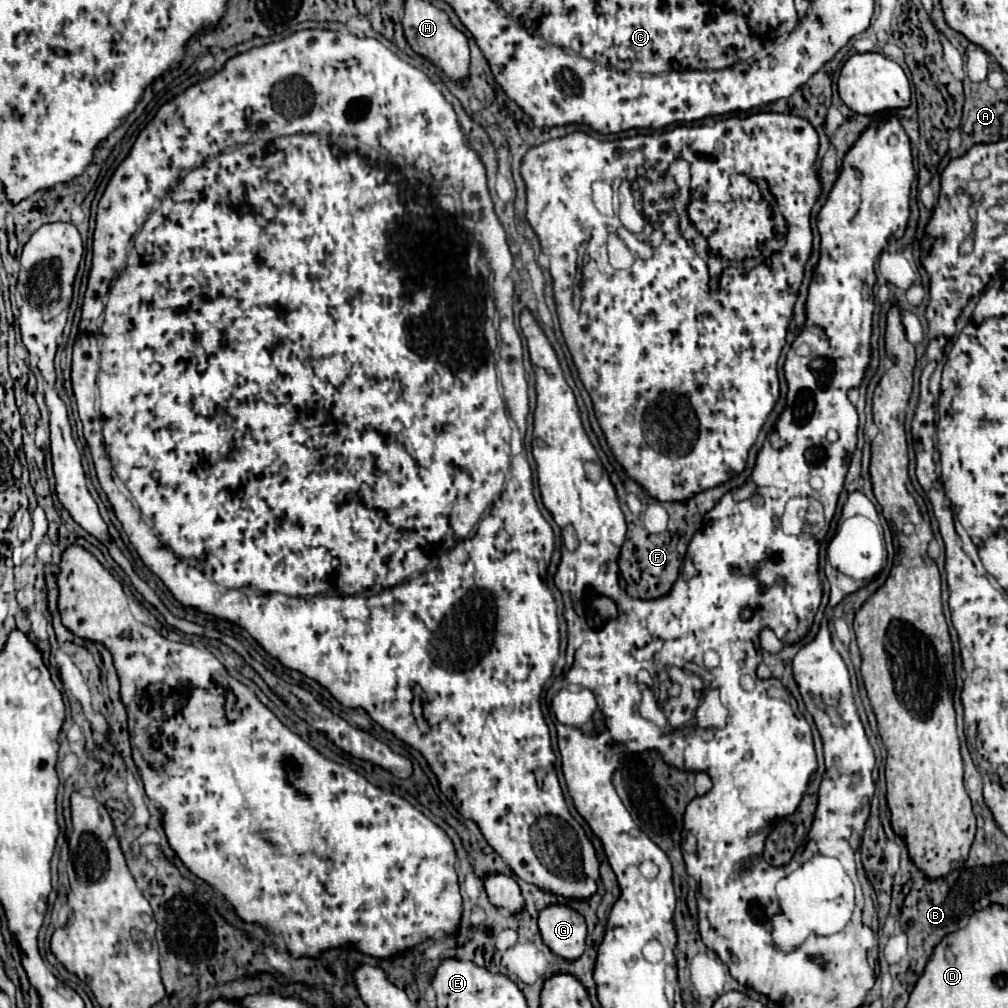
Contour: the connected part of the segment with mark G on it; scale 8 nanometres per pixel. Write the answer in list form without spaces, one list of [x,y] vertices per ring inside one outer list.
[[[551,906],[539,914],[545,946],[563,960],[577,960],[585,952],[585,920],[569,906]]]

